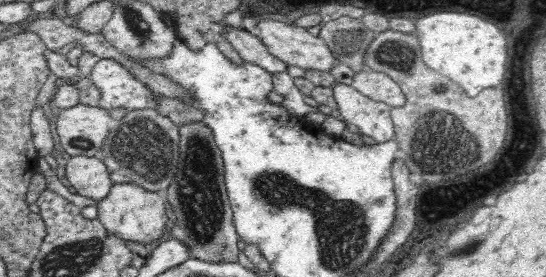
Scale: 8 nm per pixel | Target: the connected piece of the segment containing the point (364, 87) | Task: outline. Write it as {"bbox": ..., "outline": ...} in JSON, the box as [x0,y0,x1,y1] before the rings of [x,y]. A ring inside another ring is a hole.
{"bbox":[351,70,406,107],"outline":[[[361,70],[354,73],[351,85],[360,94],[375,101],[385,102],[391,107],[404,106],[406,95],[400,85],[390,75],[374,70]]]}

